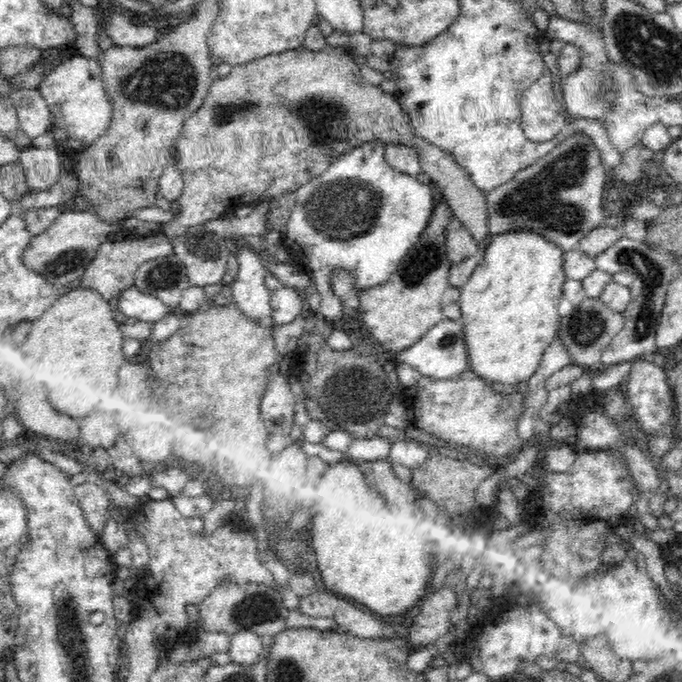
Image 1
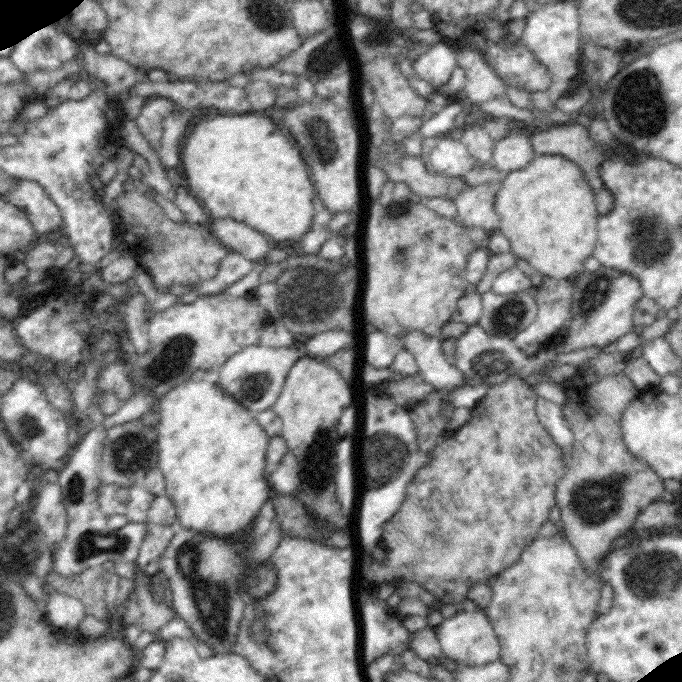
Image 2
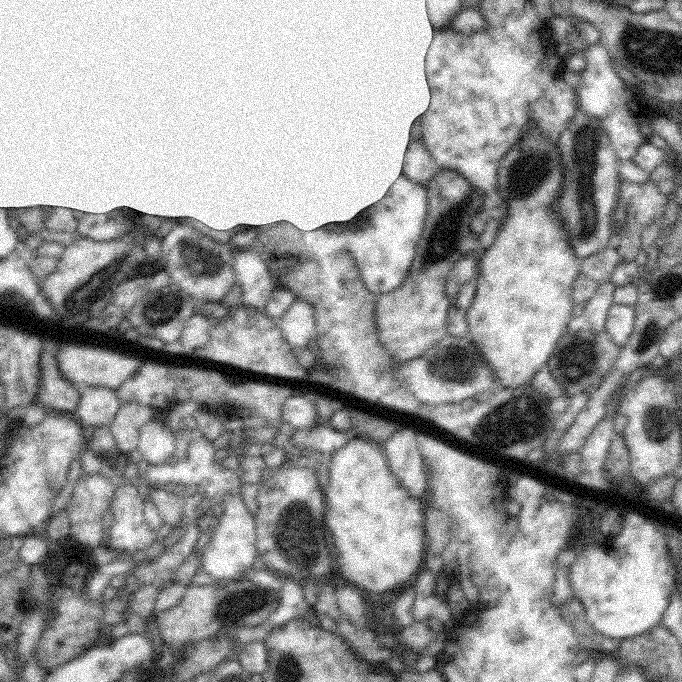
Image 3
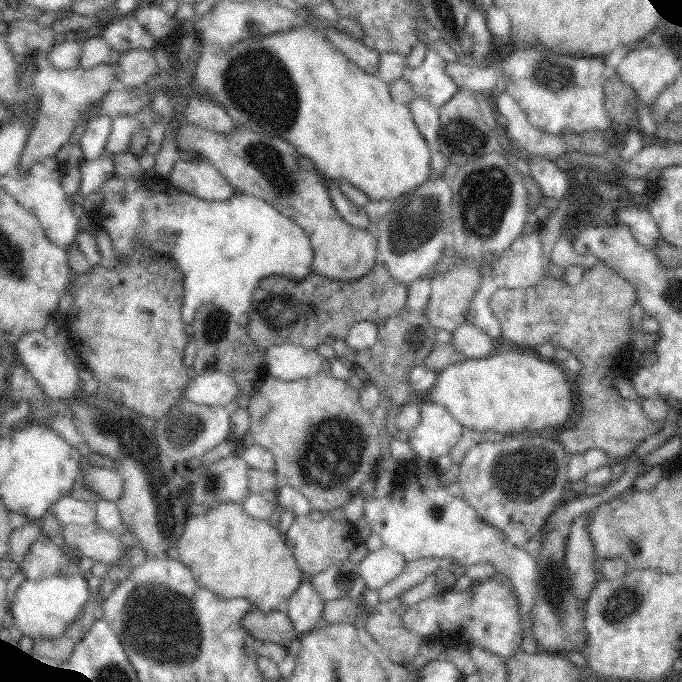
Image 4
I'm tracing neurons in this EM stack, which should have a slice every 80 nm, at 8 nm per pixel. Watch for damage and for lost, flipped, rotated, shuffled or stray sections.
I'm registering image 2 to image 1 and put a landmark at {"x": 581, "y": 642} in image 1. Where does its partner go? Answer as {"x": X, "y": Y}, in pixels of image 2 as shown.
{"x": 10, "y": 179}

